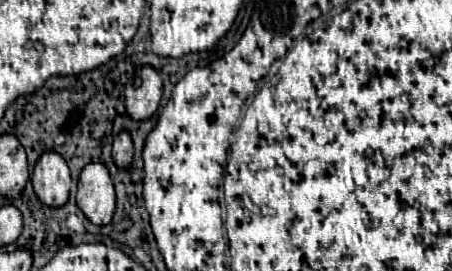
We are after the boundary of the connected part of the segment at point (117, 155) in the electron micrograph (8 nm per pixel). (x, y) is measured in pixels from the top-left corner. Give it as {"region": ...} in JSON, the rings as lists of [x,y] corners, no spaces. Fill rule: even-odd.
{"region":[[[120,131],[114,139],[112,145],[112,157],[114,163],[122,169],[126,169],[132,163],[132,155],[134,155],[134,145],[132,145],[132,137],[128,131]]]}

